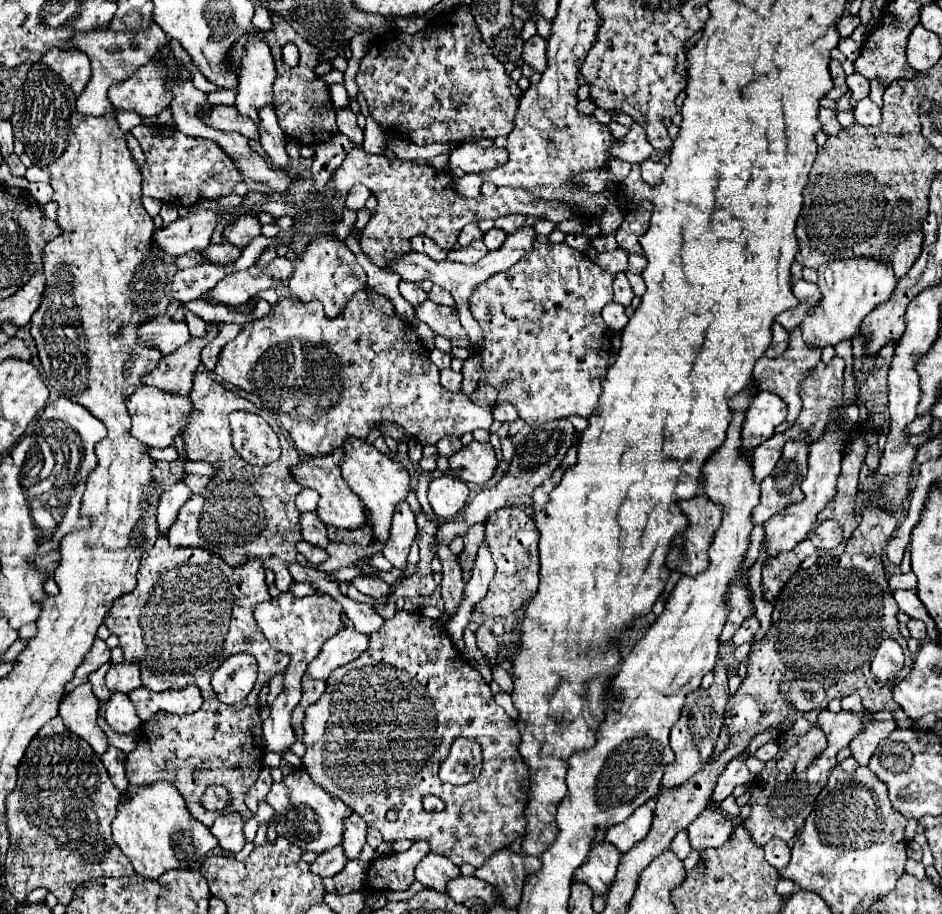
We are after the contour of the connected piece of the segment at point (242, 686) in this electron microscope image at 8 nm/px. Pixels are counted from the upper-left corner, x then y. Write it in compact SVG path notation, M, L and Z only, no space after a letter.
M237 653L225 659L211 677L211 687L219 701L239 703L253 689L257 679L257 661L249 653Z

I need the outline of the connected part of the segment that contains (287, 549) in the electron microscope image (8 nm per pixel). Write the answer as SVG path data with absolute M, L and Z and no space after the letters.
M199 373L193 379L191 395L195 413L189 421L189 427L183 435L185 451L191 461L205 461L213 465L217 471L209 479L203 493L193 495L189 503L179 511L177 521L167 533L167 539L173 547L199 547L213 551L227 565L239 567L243 561L261 559L265 569L275 573L275 585L281 593L289 591L295 579L289 573L289 565L295 563L297 543L303 541L299 517L301 513L295 507L297 493L303 491L303 485L293 479L293 467L303 459L299 451L289 443L287 435L281 431L281 425L275 427L283 453L275 463L265 467L249 465L243 457L239 457L231 443L231 427L229 413L235 409L259 411L251 401L241 399L233 391L227 391L221 383L213 381L207 373Z

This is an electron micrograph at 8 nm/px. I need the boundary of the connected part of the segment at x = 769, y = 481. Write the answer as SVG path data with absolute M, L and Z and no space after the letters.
M787 441L783 455L777 461L773 473L761 483L761 503L753 509L753 521L757 525L769 521L775 513L783 511L791 503L803 499L801 481L807 475L809 443L807 441Z

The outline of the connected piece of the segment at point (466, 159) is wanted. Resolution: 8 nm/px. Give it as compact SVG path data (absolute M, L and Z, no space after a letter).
M461 143L449 155L449 167L461 169L465 173L481 173L497 167L497 163L505 163L505 159L505 149L497 149L493 145L489 149L483 149L479 143Z

